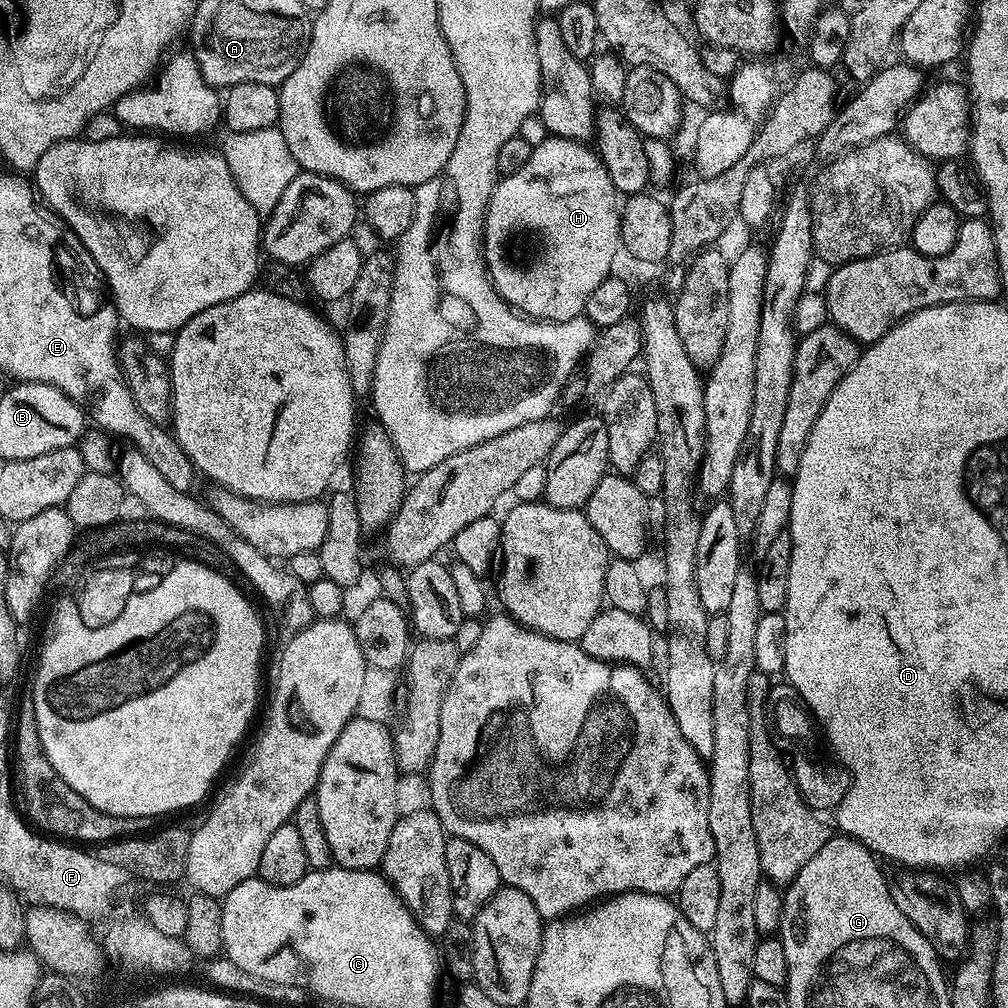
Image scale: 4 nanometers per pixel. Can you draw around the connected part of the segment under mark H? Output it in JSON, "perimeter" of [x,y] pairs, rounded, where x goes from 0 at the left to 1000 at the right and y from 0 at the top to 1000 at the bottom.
{"perimeter":[[[548,135],[539,139],[533,147],[528,148],[526,161],[514,169],[514,173],[501,175],[492,184],[488,195],[484,201],[484,210],[480,214],[480,236],[478,245],[480,247],[480,263],[484,266],[484,275],[487,276],[489,284],[501,300],[508,303],[513,310],[529,316],[539,317],[550,321],[556,321],[559,317],[564,317],[578,311],[585,292],[593,285],[608,269],[607,261],[611,253],[616,253],[617,243],[615,241],[615,206],[613,205],[613,191],[609,181],[605,181],[605,173],[601,165],[595,160],[594,155],[582,142],[574,139],[559,139],[556,135]]]}

